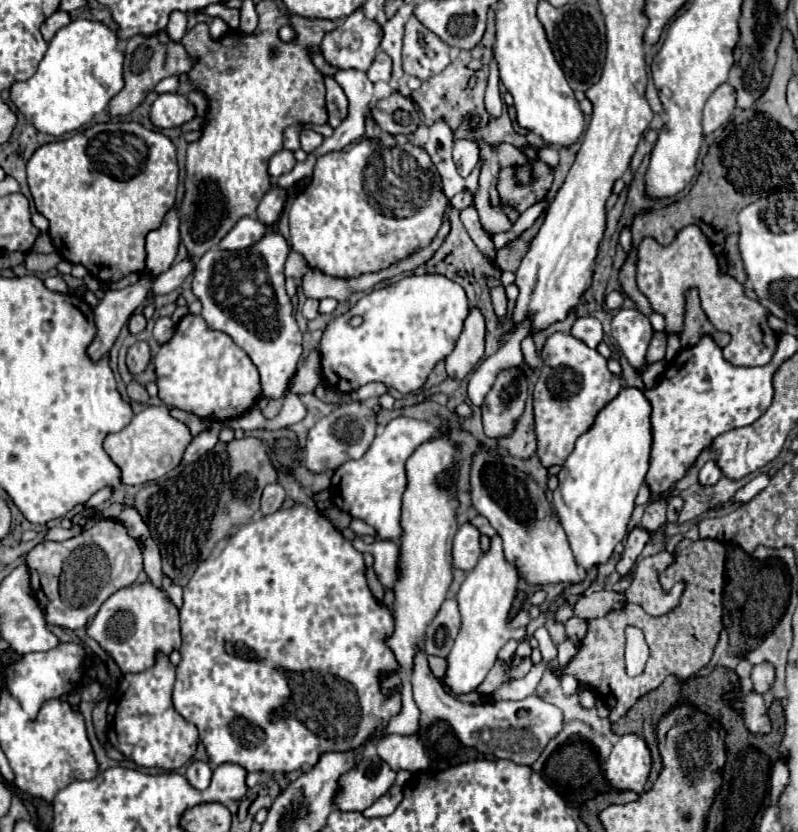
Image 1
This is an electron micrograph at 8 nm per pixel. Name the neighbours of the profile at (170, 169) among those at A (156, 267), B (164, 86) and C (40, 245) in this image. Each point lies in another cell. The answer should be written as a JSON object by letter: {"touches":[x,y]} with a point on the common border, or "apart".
{"A":{"touches":[146,236]},"B":"apart","C":{"touches":[51,242]}}

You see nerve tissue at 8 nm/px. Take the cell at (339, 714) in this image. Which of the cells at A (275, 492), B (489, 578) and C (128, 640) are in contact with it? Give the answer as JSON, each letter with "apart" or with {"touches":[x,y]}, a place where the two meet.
{"A":{"touches":[272,513]},"B":"apart","C":{"touches":[180,629]}}

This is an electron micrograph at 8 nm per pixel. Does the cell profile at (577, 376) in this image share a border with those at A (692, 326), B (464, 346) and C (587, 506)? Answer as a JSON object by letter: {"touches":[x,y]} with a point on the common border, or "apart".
{"A":"apart","B":"apart","C":{"touches":[589,427]}}

